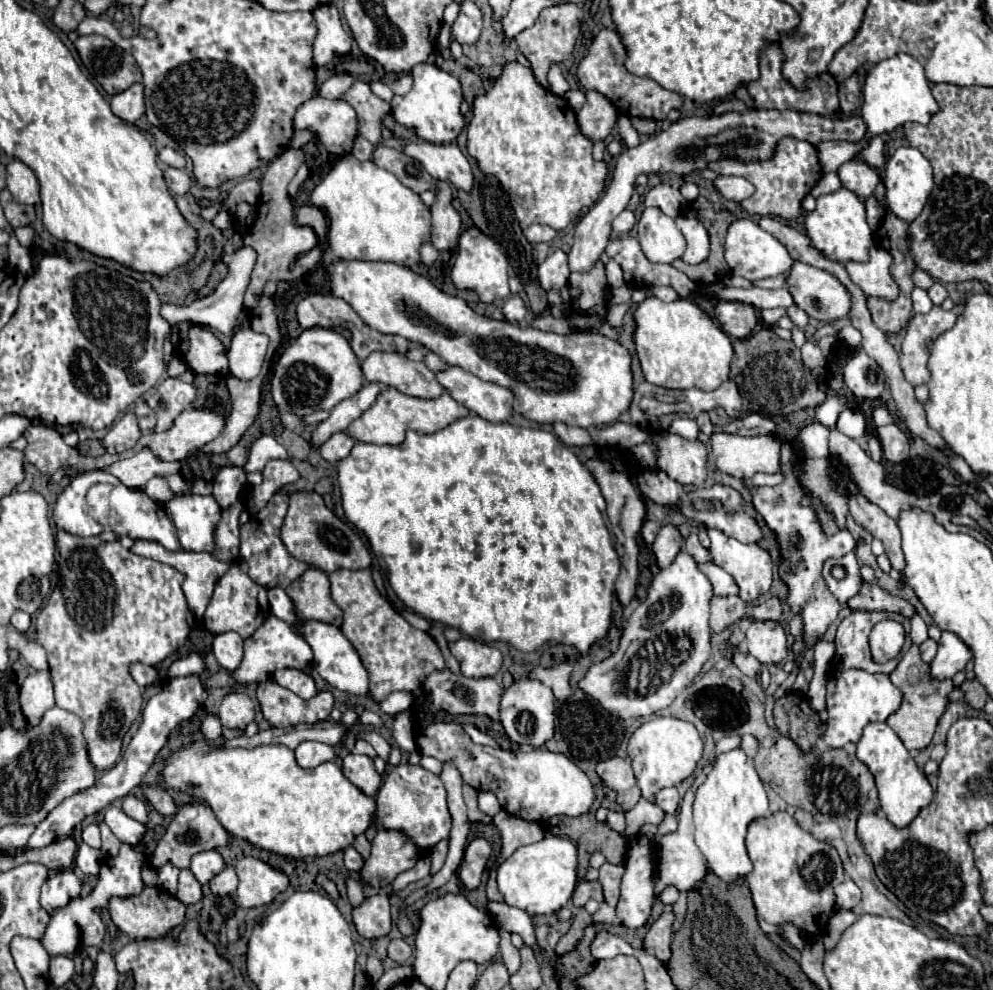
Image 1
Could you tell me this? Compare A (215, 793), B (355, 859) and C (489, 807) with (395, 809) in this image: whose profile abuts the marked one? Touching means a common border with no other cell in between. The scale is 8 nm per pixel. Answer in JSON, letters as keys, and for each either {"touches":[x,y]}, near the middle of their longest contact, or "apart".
{"A":{"touches":[376,808]},"B":"apart","C":"apart"}

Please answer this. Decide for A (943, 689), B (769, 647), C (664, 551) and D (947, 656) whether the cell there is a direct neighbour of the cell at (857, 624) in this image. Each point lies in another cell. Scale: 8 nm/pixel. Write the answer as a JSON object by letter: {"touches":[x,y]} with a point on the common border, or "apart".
{"A":{"touches":[896,666]},"B":"apart","C":"apart","D":"apart"}

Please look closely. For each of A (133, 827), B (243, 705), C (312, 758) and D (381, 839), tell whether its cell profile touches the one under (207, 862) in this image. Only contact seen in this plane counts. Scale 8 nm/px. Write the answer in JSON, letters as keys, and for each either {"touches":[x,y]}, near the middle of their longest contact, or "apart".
{"A":"apart","B":"apart","C":"apart","D":"apart"}

